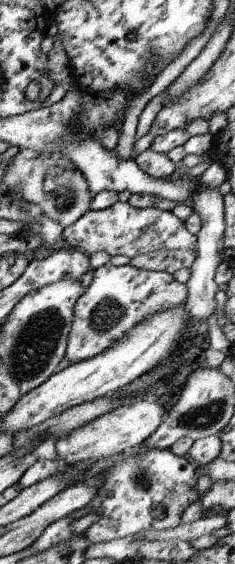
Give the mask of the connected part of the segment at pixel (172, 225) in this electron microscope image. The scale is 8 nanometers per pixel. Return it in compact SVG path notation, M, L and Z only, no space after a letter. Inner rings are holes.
M116 202L102 211L88 210L71 226L63 228L66 246L91 255L105 251L111 256L125 256L129 259L151 253L152 251L175 251L195 249L196 235L190 235L184 227L184 221L173 215L172 211L161 211L151 206L133 208L128 202Z

